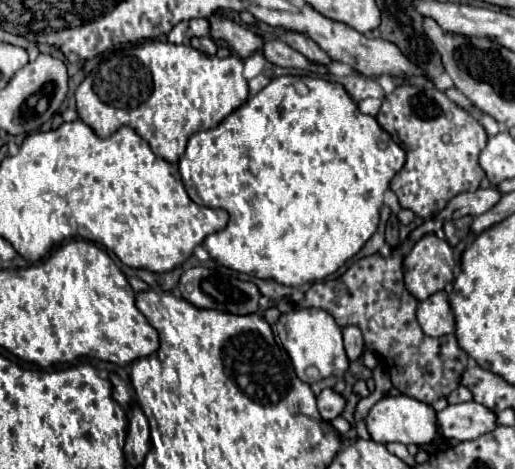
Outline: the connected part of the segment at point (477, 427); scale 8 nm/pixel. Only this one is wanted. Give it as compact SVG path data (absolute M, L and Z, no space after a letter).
M474 400L462 404L448 404L442 412L436 414L438 434L446 440L474 440L484 432L492 432L496 428L496 414L488 412L482 404Z

